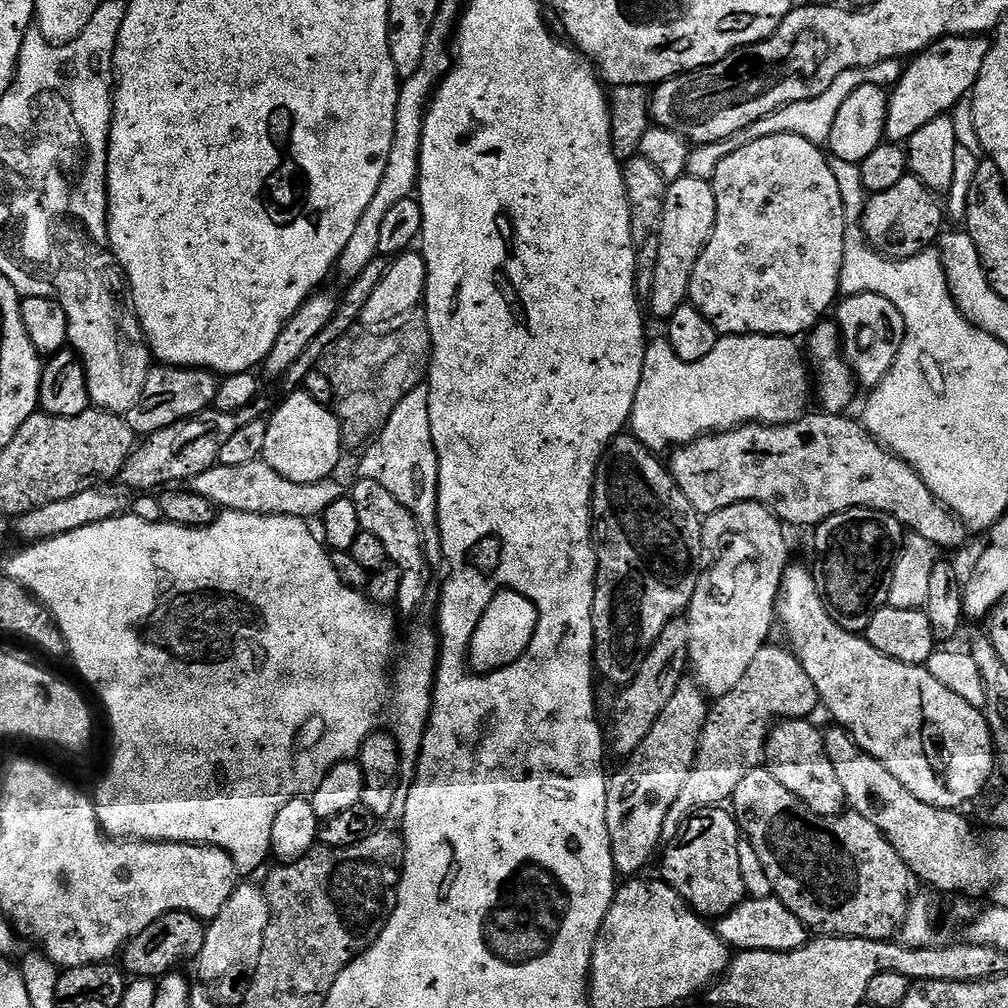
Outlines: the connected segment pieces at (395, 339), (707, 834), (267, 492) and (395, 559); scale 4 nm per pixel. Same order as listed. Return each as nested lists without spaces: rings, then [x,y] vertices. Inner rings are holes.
[[[412,322],[401,323],[383,334],[357,326],[338,338],[338,342],[334,342],[334,346],[330,346],[330,350],[326,350],[321,358],[318,370],[326,374],[326,378],[330,378],[330,386],[334,386],[334,411],[340,420],[340,438],[345,449],[363,449],[384,429],[384,423],[390,418],[390,414],[394,414],[402,398],[425,383],[428,366],[432,362],[432,335],[427,323],[408,323]]]
[[[727,807],[698,810],[681,826],[676,839],[663,849],[664,883],[671,886],[701,916],[719,918],[728,915],[746,898],[742,866],[738,866],[741,839],[740,826]]]
[[[263,458],[239,466],[217,463],[216,467],[193,478],[190,488],[197,496],[206,498],[206,502],[213,504],[217,510],[263,516],[293,516],[306,521],[311,521],[312,516],[323,517],[326,506],[346,496],[346,488],[336,478],[319,480],[313,484],[290,482],[290,478],[282,478],[282,474],[278,474],[278,470],[274,470],[274,466],[270,466]]]
[[[357,479],[357,484],[350,488],[350,498],[354,502],[354,510],[358,510],[358,522],[361,529],[374,538],[380,539],[382,546],[386,546],[391,567],[400,571],[400,589],[396,604],[404,612],[416,612],[424,604],[428,596],[428,556],[424,542],[424,534],[420,530],[420,523],[415,516],[386,490],[386,486],[378,486],[378,482]]]

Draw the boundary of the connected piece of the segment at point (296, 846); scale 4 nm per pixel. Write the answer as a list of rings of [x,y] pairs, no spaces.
[[[301,798],[291,800],[278,810],[278,818],[274,818],[274,826],[270,829],[271,855],[277,856],[280,864],[297,864],[310,850],[317,847],[316,835],[320,832],[319,843],[325,848],[349,848],[358,842],[366,842],[378,831],[378,818],[366,810],[364,804],[350,806],[350,810],[345,810],[342,814],[334,814],[334,818],[321,820],[318,814],[314,814],[314,806],[311,799]]]

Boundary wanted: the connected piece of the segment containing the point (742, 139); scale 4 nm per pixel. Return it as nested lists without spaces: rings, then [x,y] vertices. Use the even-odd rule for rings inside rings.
[[[887,60],[878,66],[869,68],[846,70],[846,74],[838,74],[838,78],[834,78],[834,86],[830,86],[830,90],[826,90],[826,94],[818,94],[818,98],[787,104],[786,107],[779,108],[774,114],[746,126],[741,132],[725,140],[719,140],[713,144],[695,145],[688,156],[687,175],[711,180],[714,170],[718,170],[718,162],[722,162],[722,158],[734,154],[734,150],[738,150],[750,142],[758,142],[758,138],[766,138],[783,132],[806,138],[811,144],[827,145],[834,126],[834,118],[838,118],[838,110],[842,110],[842,102],[846,102],[846,98],[850,98],[850,94],[854,94],[854,90],[858,90],[858,86],[873,84],[885,90],[891,89],[900,81],[901,71],[901,65],[894,60]]]

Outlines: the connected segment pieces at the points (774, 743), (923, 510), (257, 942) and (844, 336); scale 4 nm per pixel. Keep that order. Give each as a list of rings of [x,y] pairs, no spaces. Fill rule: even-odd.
[[[781,719],[773,727],[768,738],[766,766],[814,814],[819,816],[839,816],[845,811],[848,799],[846,790],[842,790],[842,781],[834,770],[834,762],[830,762],[827,750],[824,749],[824,732],[812,725],[811,719],[786,720]]]
[[[805,414],[799,420],[795,420],[793,424],[741,424],[738,428],[731,428],[729,432],[713,432],[706,436],[700,436],[693,444],[677,447],[671,453],[671,456],[673,455],[672,464],[670,460],[672,477],[676,479],[676,485],[682,490],[682,494],[686,494],[690,506],[694,506],[694,510],[699,512],[701,517],[704,518],[712,516],[718,510],[726,510],[726,506],[734,506],[735,504],[767,504],[771,507],[775,516],[785,525],[812,524],[811,526],[818,526],[823,520],[829,520],[834,514],[842,514],[851,508],[869,508],[875,512],[884,512],[887,516],[893,516],[901,526],[911,530],[917,536],[926,538],[930,543],[936,545],[937,549],[960,548],[967,542],[970,532],[964,521],[955,512],[951,512],[941,500],[936,498],[926,486],[926,482],[922,482],[922,478],[918,475],[916,469],[910,467],[906,461],[901,460],[893,452],[889,452],[871,431],[867,432],[856,420],[847,420],[849,417],[844,414],[812,415]]]
[[[247,882],[237,884],[234,894],[230,894],[230,902],[222,906],[222,914],[207,925],[206,942],[198,957],[201,978],[208,984],[217,984],[224,992],[234,991],[239,980],[247,981],[258,966],[271,917],[263,887],[255,888]]]
[[[862,292],[859,296],[844,296],[835,312],[844,359],[852,365],[852,371],[863,387],[865,384],[868,390],[875,389],[883,382],[885,374],[894,366],[896,355],[902,350],[904,319],[898,314],[898,306],[878,294]]]

